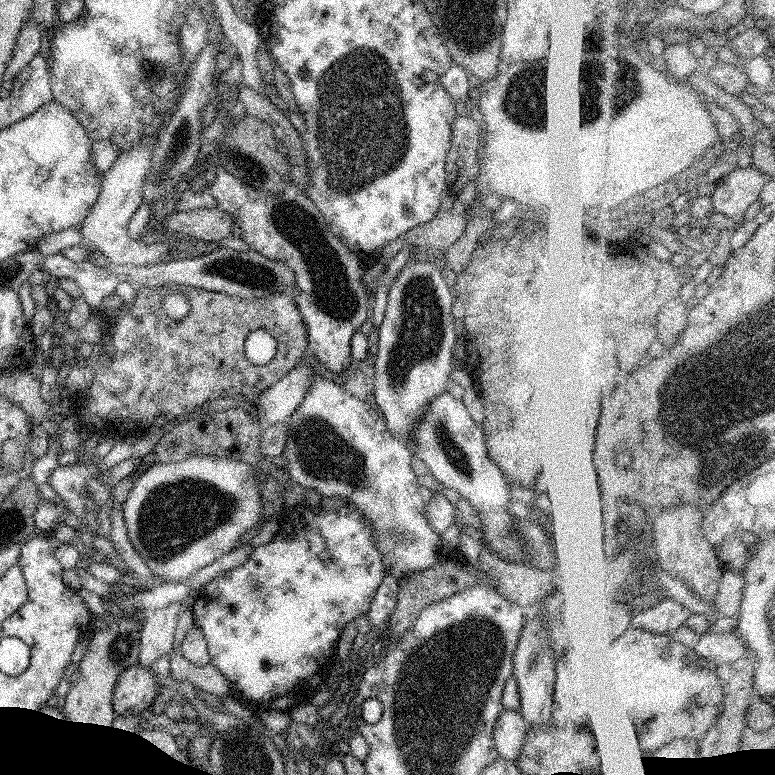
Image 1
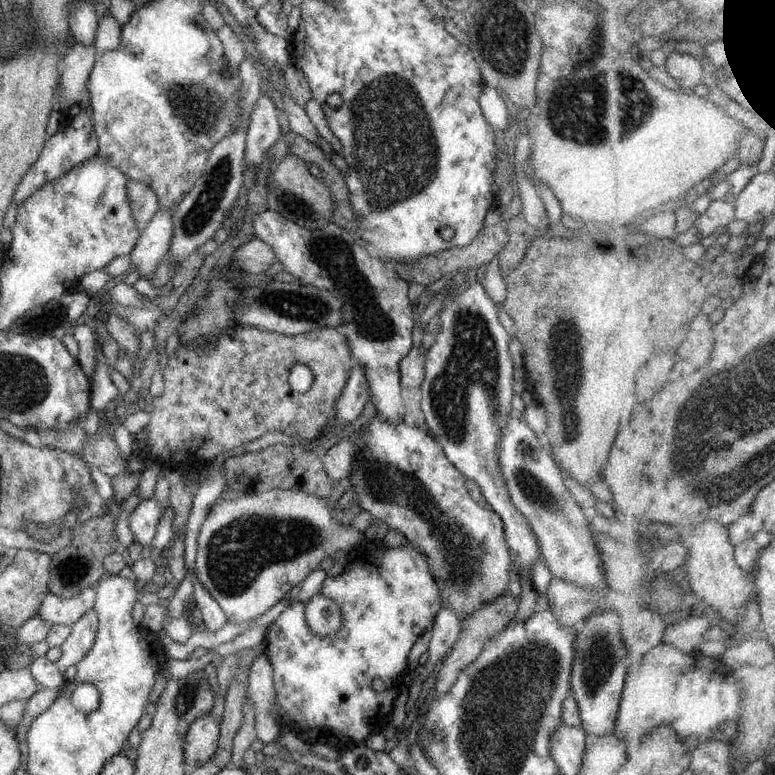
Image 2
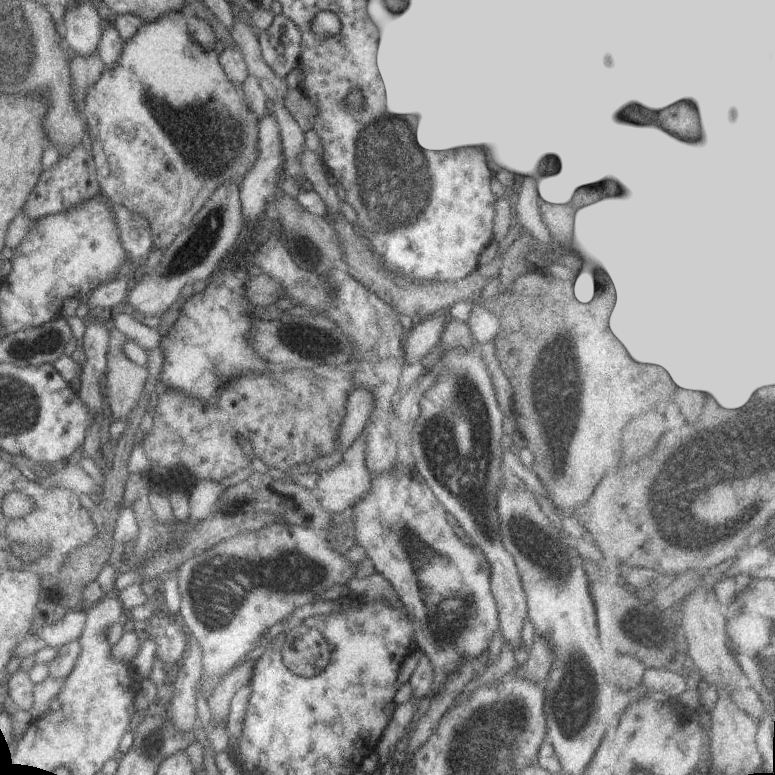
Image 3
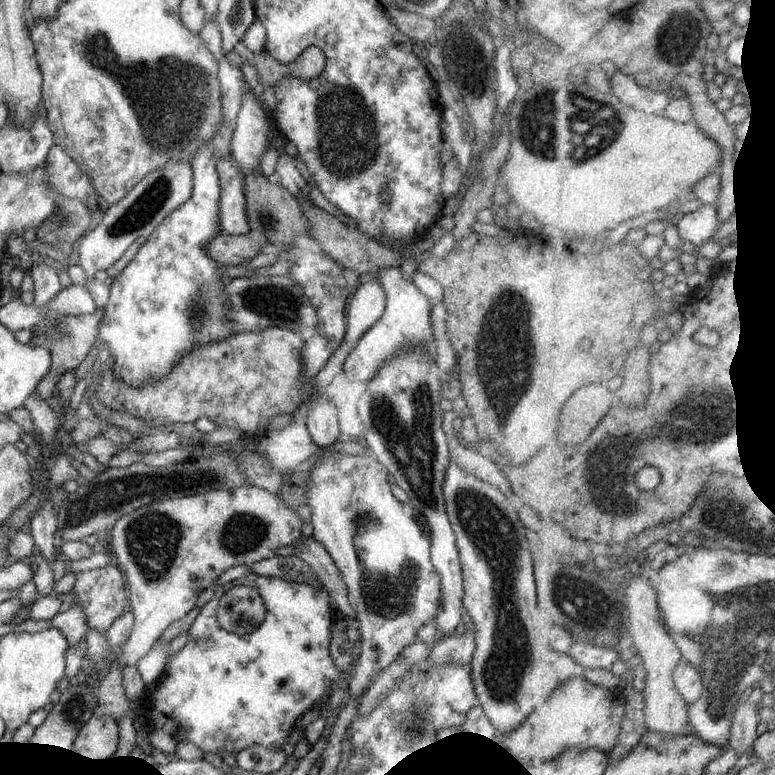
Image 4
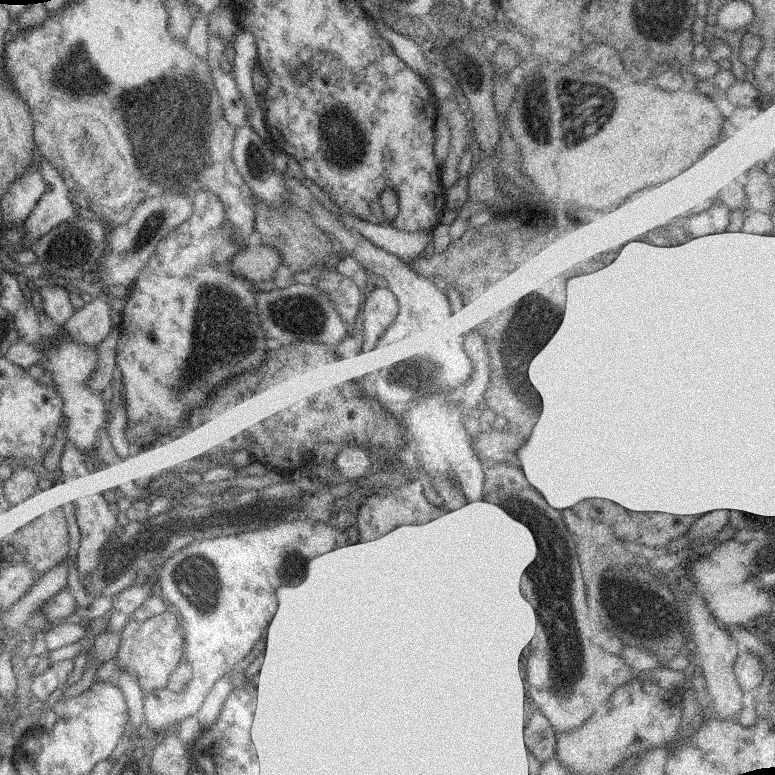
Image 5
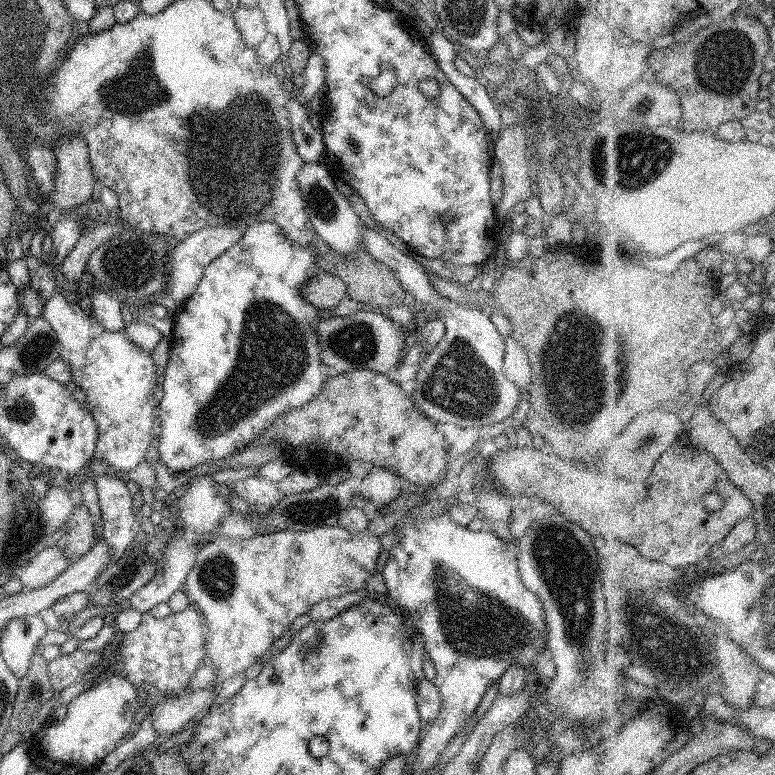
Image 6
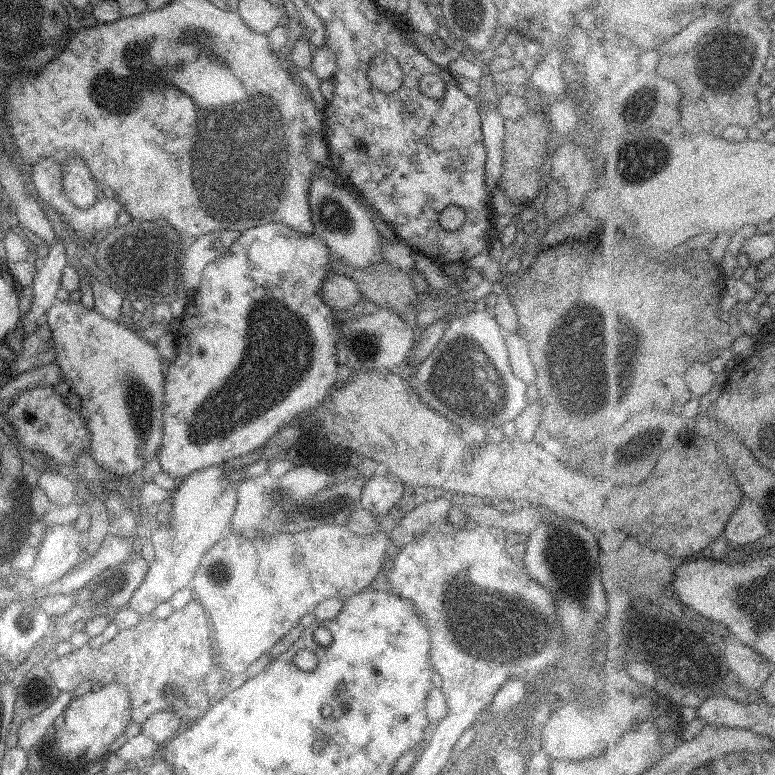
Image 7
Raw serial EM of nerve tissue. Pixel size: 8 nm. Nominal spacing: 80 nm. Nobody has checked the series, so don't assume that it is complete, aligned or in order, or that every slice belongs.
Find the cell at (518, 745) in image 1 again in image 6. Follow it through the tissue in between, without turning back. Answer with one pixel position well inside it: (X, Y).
(519, 771)

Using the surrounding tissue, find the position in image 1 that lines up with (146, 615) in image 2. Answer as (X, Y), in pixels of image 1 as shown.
(76, 576)

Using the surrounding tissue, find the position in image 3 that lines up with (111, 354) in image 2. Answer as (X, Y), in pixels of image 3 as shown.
(101, 380)

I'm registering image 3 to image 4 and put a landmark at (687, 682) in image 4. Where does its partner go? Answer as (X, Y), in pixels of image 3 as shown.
(757, 706)

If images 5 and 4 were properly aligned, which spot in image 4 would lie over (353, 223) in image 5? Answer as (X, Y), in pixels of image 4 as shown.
(351, 218)

